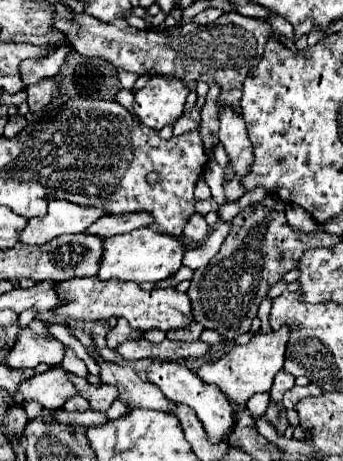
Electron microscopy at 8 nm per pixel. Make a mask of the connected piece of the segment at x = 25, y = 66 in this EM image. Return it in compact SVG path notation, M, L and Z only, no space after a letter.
M61 46L45 58L29 58L29 60L21 62L21 78L25 82L25 88L41 82L45 78L53 78L59 72L67 54L69 54L69 46Z

